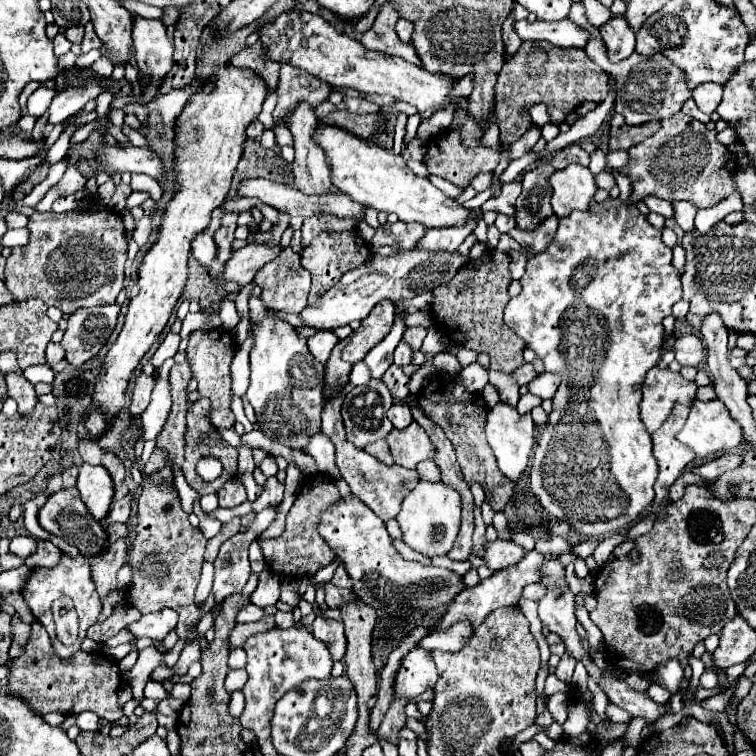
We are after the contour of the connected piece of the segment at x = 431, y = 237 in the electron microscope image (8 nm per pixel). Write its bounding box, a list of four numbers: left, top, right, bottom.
[415,216,477,252]

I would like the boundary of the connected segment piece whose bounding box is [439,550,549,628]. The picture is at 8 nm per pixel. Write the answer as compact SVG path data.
M531 550L531 552L525 554L525 558L519 564L511 566L511 570L497 570L497 572L493 572L491 578L481 580L477 586L465 588L449 604L449 608L443 614L443 618L439 618L439 626L451 626L451 622L459 622L459 618L467 618L467 622L471 622L471 626L479 628L481 622L487 618L489 612L497 610L501 606L515 606L517 600L519 600L519 594L521 594L523 586L539 582L539 566L541 566L543 558L549 558L549 554L545 556L545 554L539 554L539 552Z

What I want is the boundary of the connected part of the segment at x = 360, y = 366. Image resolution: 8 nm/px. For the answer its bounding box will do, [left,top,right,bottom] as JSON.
[349,362,371,388]

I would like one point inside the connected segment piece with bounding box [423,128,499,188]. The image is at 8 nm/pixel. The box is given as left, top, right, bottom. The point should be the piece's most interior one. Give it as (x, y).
(446, 156)

